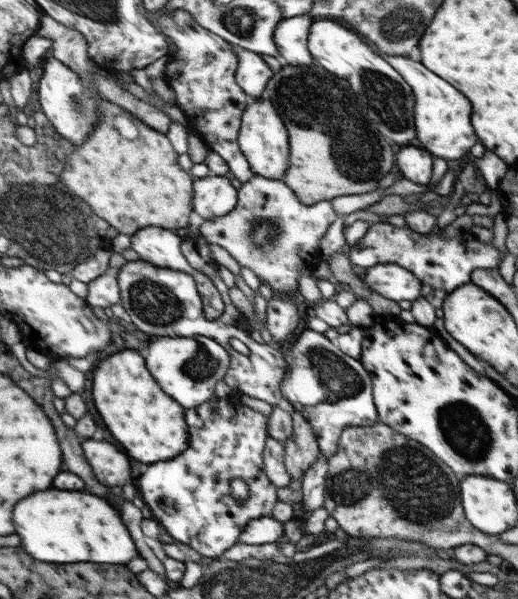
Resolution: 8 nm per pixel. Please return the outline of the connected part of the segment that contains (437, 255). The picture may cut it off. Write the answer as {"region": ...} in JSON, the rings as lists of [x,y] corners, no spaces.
{"region":[[[385,222],[369,223],[365,235],[349,246],[346,256],[351,265],[364,269],[377,264],[395,263],[411,271],[421,284],[427,283],[432,290],[441,289],[446,293],[469,282],[473,270],[495,269],[502,259],[491,242],[483,243],[470,234],[445,239],[441,231],[437,234],[421,234],[411,228],[395,227]]]}

